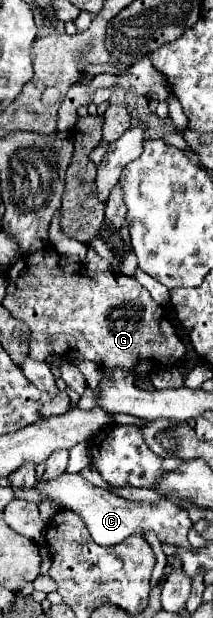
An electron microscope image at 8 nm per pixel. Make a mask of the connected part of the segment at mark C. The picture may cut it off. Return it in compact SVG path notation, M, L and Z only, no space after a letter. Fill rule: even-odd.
M62 473L58 479L54 479L54 483L38 481L36 489L40 489L44 495L58 501L62 507L78 513L82 517L82 521L86 523L92 539L98 545L106 545L106 547L118 545L124 539L128 539L130 535L144 535L148 531L154 531L162 543L168 543L168 545L180 547L180 549L188 549L188 551L194 549L188 541L188 531L192 527L188 513L180 505L176 505L168 499L160 499L156 503L126 501L126 499L120 499L118 495L114 495L112 491L92 485L80 473Z

